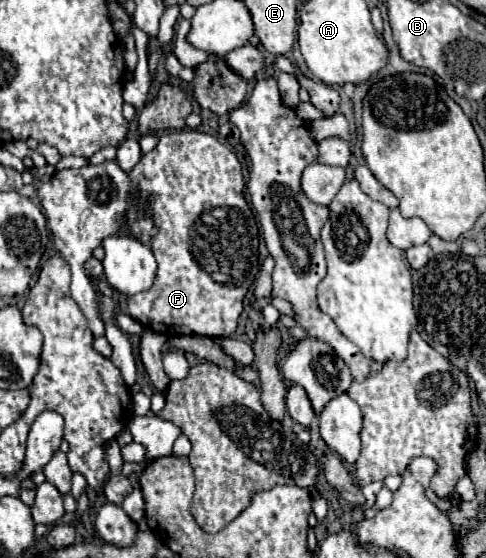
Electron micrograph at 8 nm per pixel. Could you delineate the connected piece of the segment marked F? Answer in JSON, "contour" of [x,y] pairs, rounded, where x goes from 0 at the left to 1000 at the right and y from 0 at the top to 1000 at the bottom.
{"contour":[[[393,233],[344,237],[311,272],[290,280],[290,290],[265,308],[265,323],[302,355],[323,409],[323,419],[311,427],[311,448],[319,448],[323,462],[323,498],[307,520],[261,534],[270,570],[344,606],[372,599],[430,606],[475,602],[500,556],[500,534],[533,484],[533,412],[500,351],[504,330],[488,280],[442,244]]]}

